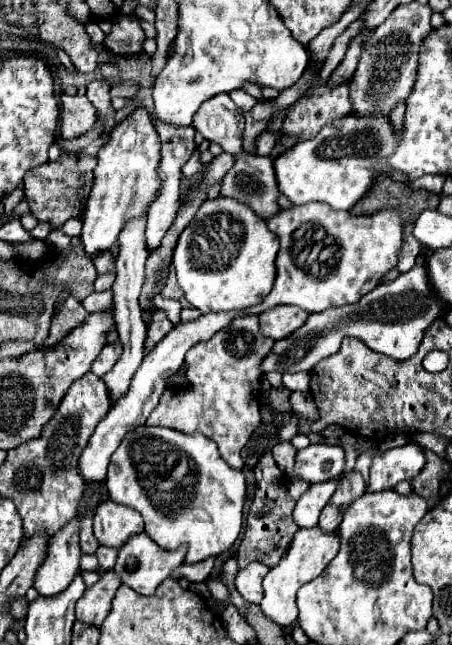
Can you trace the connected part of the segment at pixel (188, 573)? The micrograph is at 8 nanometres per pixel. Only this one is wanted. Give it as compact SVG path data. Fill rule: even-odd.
M211 556L209 560L203 560L201 564L185 564L179 570L179 574L185 576L189 582L205 582L213 570L213 562L215 562L215 558Z

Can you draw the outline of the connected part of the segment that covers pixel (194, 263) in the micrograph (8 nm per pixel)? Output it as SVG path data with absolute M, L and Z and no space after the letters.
M229 198L205 200L195 220L181 232L173 266L179 286L193 308L207 312L229 312L257 306L269 294L275 280L277 236L251 208Z

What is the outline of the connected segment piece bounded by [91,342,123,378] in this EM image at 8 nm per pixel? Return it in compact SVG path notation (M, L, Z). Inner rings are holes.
M117 342L117 344L105 344L105 348L103 348L101 354L97 356L97 360L93 362L91 372L93 372L95 376L101 376L101 378L103 378L103 376L115 366L115 362L117 362L119 356L121 356L121 352L123 352L121 342Z

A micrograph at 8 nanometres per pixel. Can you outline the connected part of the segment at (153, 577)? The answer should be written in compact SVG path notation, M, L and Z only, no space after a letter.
M141 532L131 536L129 542L119 550L115 572L121 576L123 584L131 586L135 592L143 596L151 596L157 590L157 586L183 564L185 564L185 546L177 550L163 550L163 548L157 548L157 544L153 544L153 540L145 536L145 532Z

